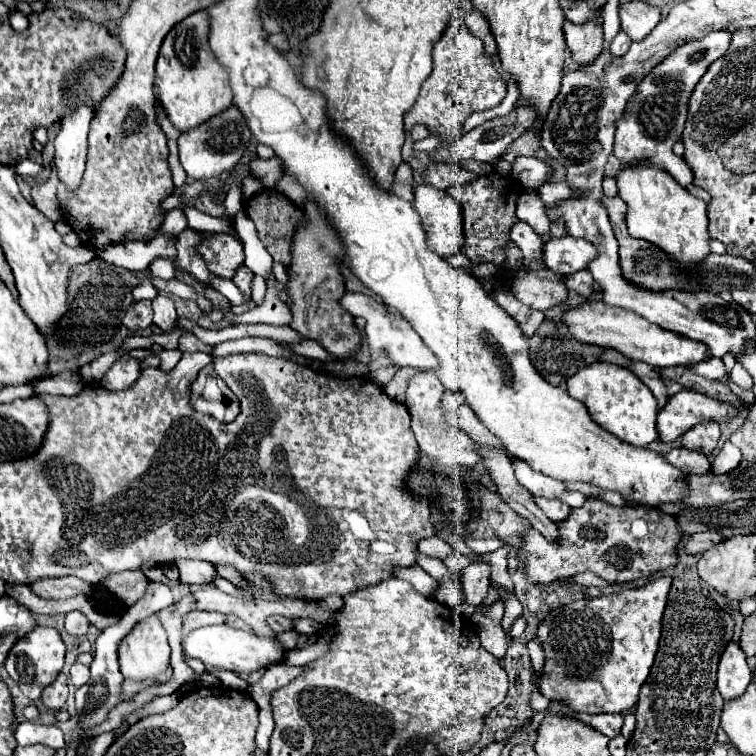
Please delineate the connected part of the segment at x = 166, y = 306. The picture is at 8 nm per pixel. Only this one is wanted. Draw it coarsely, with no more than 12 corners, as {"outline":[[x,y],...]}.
{"outline":[[158,294],[152,300],[154,324],[166,332],[178,318],[172,298]]}

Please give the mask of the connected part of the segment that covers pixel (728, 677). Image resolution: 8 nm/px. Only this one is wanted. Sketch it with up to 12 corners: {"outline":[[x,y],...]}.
{"outline":[[728,642],[718,664],[724,700],[744,694],[752,680],[746,654]]}

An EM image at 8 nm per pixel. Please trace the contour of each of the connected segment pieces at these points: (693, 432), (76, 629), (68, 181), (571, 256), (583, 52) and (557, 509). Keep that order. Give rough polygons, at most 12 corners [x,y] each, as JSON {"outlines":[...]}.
{"outlines":[[[698,422],[682,436],[682,446],[708,456],[718,446],[716,422]],[[80,612],[66,614],[66,632],[82,636],[88,620]],[[80,102],[54,138],[58,178],[80,186],[94,110]],[[578,238],[544,242],[542,266],[566,278],[588,266],[596,248]],[[602,14],[574,26],[564,22],[566,44],[580,66],[602,52]],[[534,498],[536,506],[552,520],[566,520],[570,508],[558,500]]]}

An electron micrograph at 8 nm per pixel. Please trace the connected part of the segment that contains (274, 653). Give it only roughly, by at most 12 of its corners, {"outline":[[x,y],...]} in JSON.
{"outline":[[202,626],[182,636],[206,668],[252,674],[284,662],[276,638]]}

